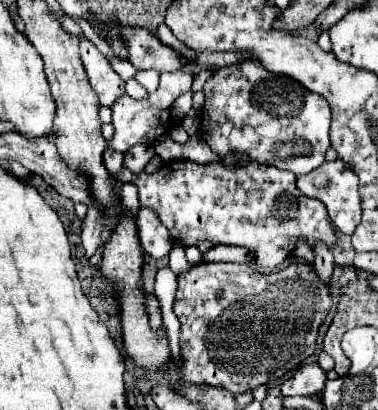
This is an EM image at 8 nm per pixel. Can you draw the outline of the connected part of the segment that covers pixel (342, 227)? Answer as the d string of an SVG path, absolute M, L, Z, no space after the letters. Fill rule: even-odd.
M340 158L334 160L334 162L324 162L316 170L296 178L296 186L302 194L324 202L328 216L330 216L332 224L336 226L336 230L340 230L342 234L348 234L348 236L354 234L356 226L360 224L360 216L362 216L360 196L358 196L358 178L356 178L354 172L348 172L344 168L344 162L340 162Z

